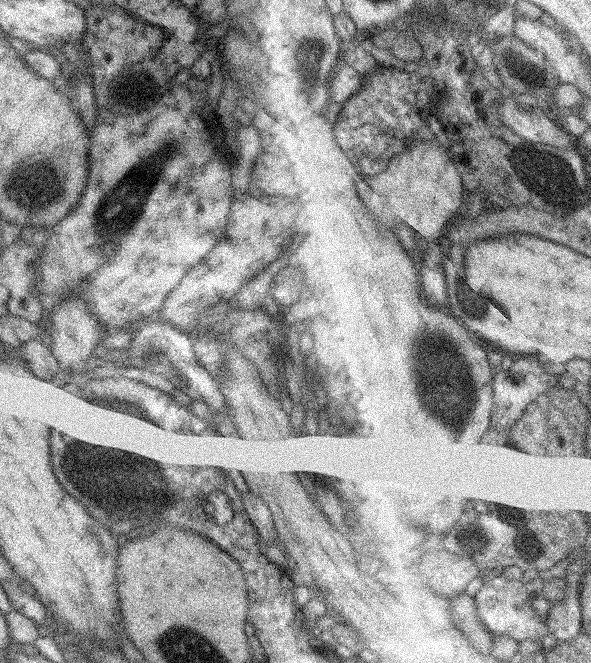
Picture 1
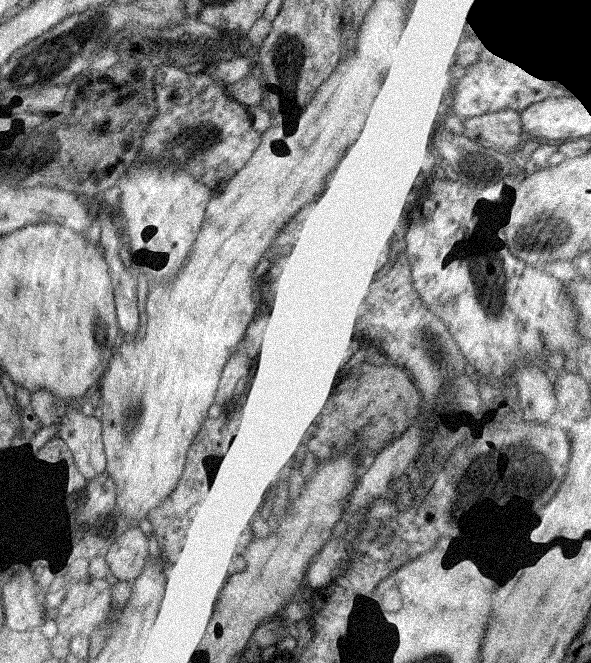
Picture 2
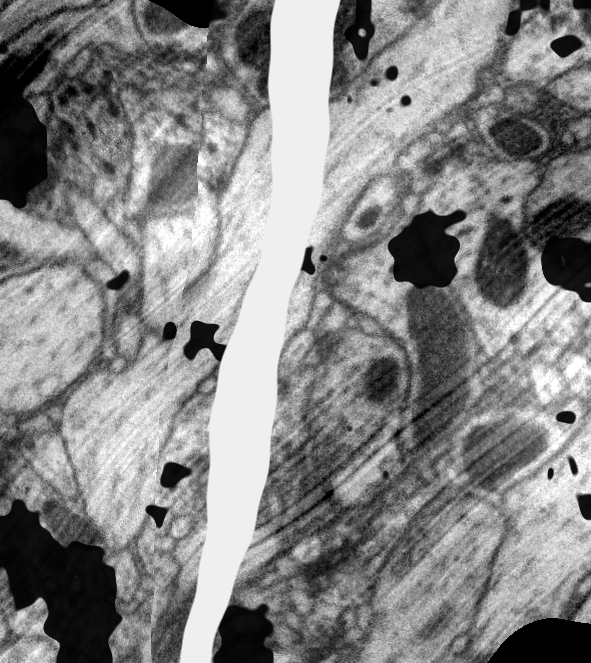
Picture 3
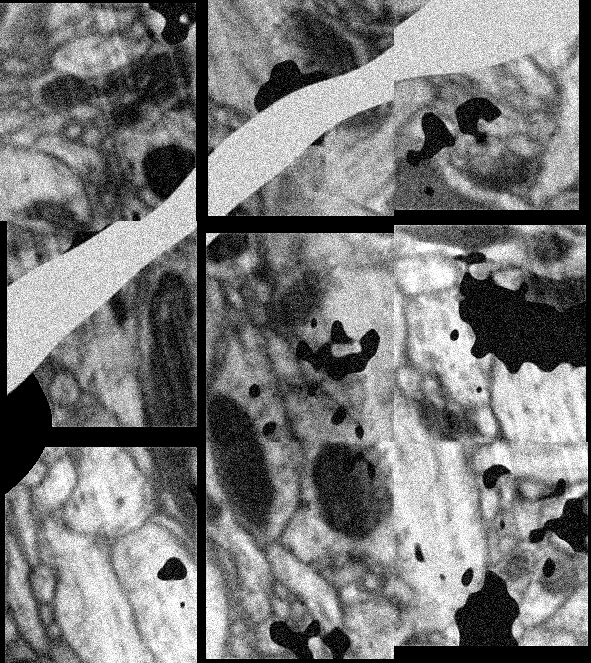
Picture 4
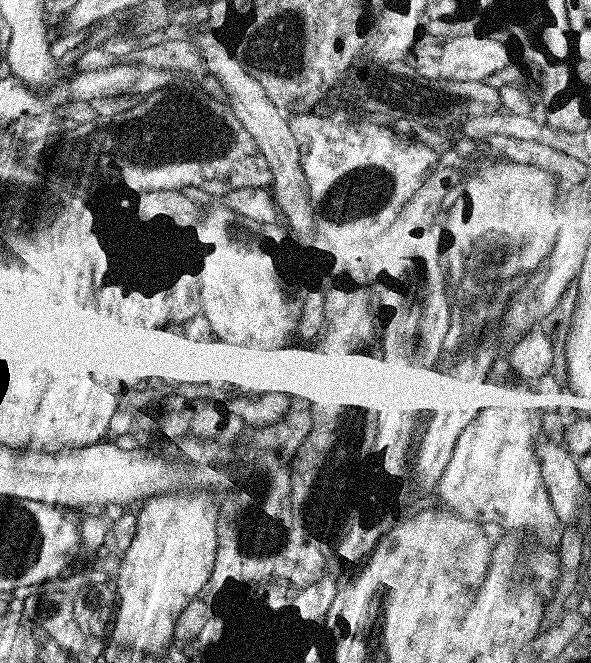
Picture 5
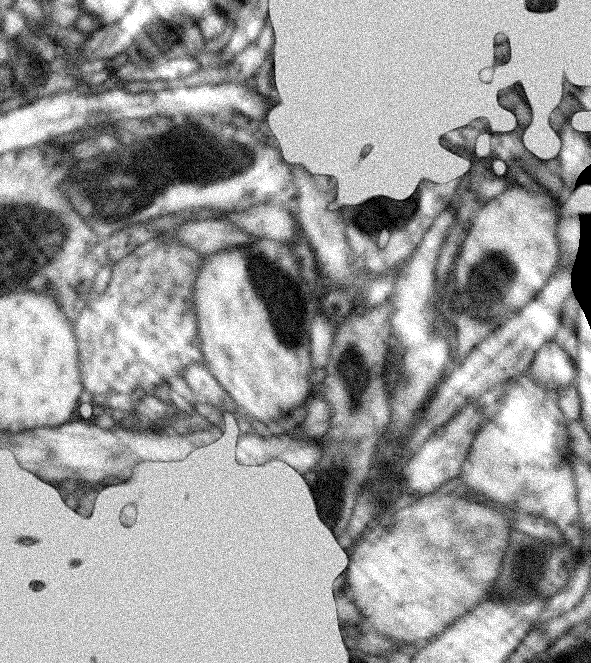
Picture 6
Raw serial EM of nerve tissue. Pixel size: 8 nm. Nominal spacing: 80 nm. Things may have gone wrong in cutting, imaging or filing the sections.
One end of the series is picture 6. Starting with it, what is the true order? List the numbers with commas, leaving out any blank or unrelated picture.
6, 5, 4, 3, 2, 1

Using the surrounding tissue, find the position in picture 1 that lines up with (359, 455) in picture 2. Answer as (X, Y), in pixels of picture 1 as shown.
(244, 403)

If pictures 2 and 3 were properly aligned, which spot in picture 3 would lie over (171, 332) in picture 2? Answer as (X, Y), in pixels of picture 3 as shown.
(160, 357)

